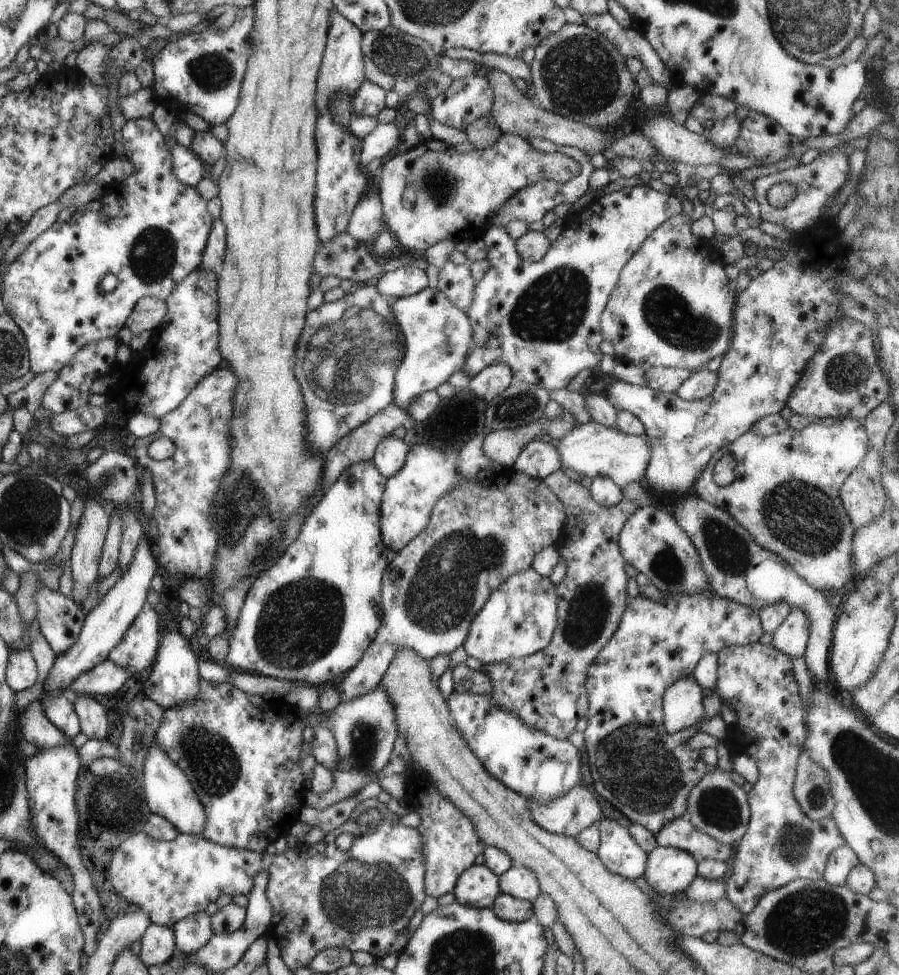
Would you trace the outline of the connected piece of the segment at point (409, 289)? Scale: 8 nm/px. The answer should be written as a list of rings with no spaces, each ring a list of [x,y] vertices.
[[[402,266],[395,270],[384,272],[376,284],[376,288],[383,296],[391,300],[408,297],[428,287],[429,276],[423,269]]]

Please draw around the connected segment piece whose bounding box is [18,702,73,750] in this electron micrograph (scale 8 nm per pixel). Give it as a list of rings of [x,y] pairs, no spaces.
[[[40,702],[31,703],[18,716],[23,741],[40,750],[72,744],[72,738],[44,715]]]

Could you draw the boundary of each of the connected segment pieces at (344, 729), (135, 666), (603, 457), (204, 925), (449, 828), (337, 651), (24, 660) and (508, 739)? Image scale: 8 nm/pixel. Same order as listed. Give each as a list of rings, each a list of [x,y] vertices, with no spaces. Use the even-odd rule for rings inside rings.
[[[380,686],[351,699],[350,702],[340,702],[326,714],[329,716],[328,722],[337,742],[340,759],[337,767],[331,772],[334,777],[332,789],[323,794],[308,792],[305,796],[305,804],[319,811],[348,796],[354,796],[368,782],[372,782],[385,762],[388,762],[396,737],[399,735],[395,705]]]
[[[149,606],[145,607],[122,636],[122,640],[112,648],[108,659],[130,670],[135,678],[146,668],[153,666],[160,645],[160,620]]]
[[[591,420],[584,425],[575,425],[568,434],[558,438],[556,451],[560,456],[561,468],[577,477],[583,475],[592,478],[604,474],[612,478],[620,489],[630,482],[643,483],[648,462],[650,462],[650,446],[645,435],[632,436],[614,428],[606,428]]]
[[[198,911],[177,921],[173,927],[178,952],[192,954],[208,944],[216,932],[211,925],[211,916],[206,911]]]
[[[416,766],[420,774],[412,776],[407,782],[407,799],[422,819],[417,827],[424,839],[423,853],[425,854],[425,893],[432,898],[440,898],[447,892],[453,892],[460,874],[469,866],[474,865],[478,854],[485,851],[486,845],[476,834],[472,821],[453,802],[450,802],[435,787],[428,775]]]
[[[368,460],[346,468],[336,482],[326,490],[320,500],[320,504],[314,505],[309,515],[305,518],[300,529],[301,533],[296,537],[296,540],[287,546],[282,556],[278,557],[260,576],[253,580],[253,583],[247,590],[247,595],[236,624],[233,629],[227,632],[226,638],[229,642],[229,651],[226,658],[222,661],[226,667],[230,670],[244,670],[249,673],[258,673],[267,677],[284,679],[285,681],[308,682],[310,685],[324,689],[329,687],[340,674],[348,672],[358,664],[358,661],[364,656],[366,649],[376,636],[383,614],[381,584],[384,570],[386,570],[389,564],[386,557],[389,550],[382,538],[380,508],[382,496],[386,489],[386,482],[387,478],[382,476],[382,472],[376,468],[373,460]]]
[[[29,649],[12,653],[8,660],[7,682],[16,692],[28,690],[36,684],[38,670]]]
[[[452,691],[448,708],[457,731],[484,768],[503,785],[540,803],[557,799],[576,786],[580,779],[580,749],[568,739],[557,739],[532,728],[511,712],[496,705],[488,695]]]

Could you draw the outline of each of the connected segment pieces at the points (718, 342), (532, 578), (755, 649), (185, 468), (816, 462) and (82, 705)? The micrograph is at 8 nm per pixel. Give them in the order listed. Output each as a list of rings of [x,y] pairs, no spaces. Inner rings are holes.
[[[688,210],[670,216],[626,262],[600,316],[602,334],[615,346],[615,357],[645,373],[653,367],[698,371],[714,357],[724,356],[732,339],[736,298],[728,288],[725,266],[710,239],[692,234]]]
[[[532,567],[515,572],[496,589],[483,604],[470,625],[463,646],[468,657],[474,656],[485,665],[499,663],[508,659],[519,659],[549,645],[557,623],[557,594],[555,584],[549,577],[540,576]]]
[[[754,642],[754,644],[748,644],[747,646],[726,646],[717,654],[718,680],[716,680],[715,692],[718,694],[720,702],[722,702],[722,704],[728,704],[728,706],[730,706],[730,708],[736,712],[736,716],[738,716],[738,718],[736,718],[735,724],[730,724],[730,726],[727,726],[728,735],[727,738],[724,738],[723,742],[730,746],[729,751],[732,758],[736,758],[736,756],[740,756],[740,754],[748,754],[748,758],[752,758],[752,760],[756,762],[759,772],[758,782],[752,786],[752,790],[750,790],[748,793],[751,820],[749,821],[749,826],[747,827],[746,832],[744,832],[744,836],[740,838],[738,848],[736,848],[736,857],[734,857],[734,866],[732,866],[730,878],[725,880],[724,898],[726,898],[728,902],[732,902],[732,906],[734,906],[736,910],[740,910],[740,913],[743,915],[748,915],[750,912],[752,912],[752,910],[754,910],[754,908],[756,908],[756,902],[762,898],[762,894],[764,894],[764,892],[768,892],[768,890],[775,890],[776,888],[780,888],[780,886],[785,886],[788,884],[788,882],[798,878],[806,880],[823,879],[823,873],[825,872],[825,868],[827,866],[828,856],[832,854],[836,848],[840,848],[840,846],[846,846],[847,843],[844,841],[844,836],[842,836],[842,834],[840,834],[838,831],[838,826],[836,826],[836,822],[833,820],[832,816],[825,817],[824,819],[818,821],[810,820],[810,818],[805,816],[802,808],[800,808],[800,804],[798,804],[793,794],[798,760],[800,758],[800,754],[802,754],[804,750],[803,745],[807,734],[806,723],[804,720],[804,706],[800,698],[799,686],[796,682],[793,671],[794,660],[792,660],[786,654],[780,653],[780,650],[776,650],[776,648],[773,648],[770,645],[762,645],[760,642]]]
[[[226,367],[214,370],[201,380],[178,408],[159,419],[156,432],[132,439],[129,445],[140,472],[145,468],[152,472],[159,531],[156,545],[160,549],[157,566],[165,568],[168,574],[211,582],[219,539],[213,524],[213,512],[216,512],[216,490],[222,476],[232,466],[232,396],[236,386],[238,378],[234,372]],[[164,436],[174,442],[176,452],[167,460],[153,460],[147,454],[147,447]]]
[[[840,416],[836,420],[810,423],[802,430],[786,428],[773,436],[759,436],[747,431],[738,436],[734,442],[722,446],[710,458],[710,463],[696,476],[692,492],[706,502],[726,510],[764,550],[778,554],[786,564],[808,584],[826,594],[842,593],[857,580],[852,572],[852,538],[855,534],[850,518],[840,500],[840,486],[848,474],[866,456],[869,437],[865,424],[856,418]],[[730,454],[736,459],[735,478],[728,486],[718,486],[714,481],[716,462],[723,455]]]
[[[78,695],[73,706],[79,717],[81,732],[88,739],[100,740],[108,736],[109,721],[106,710],[94,697]]]

